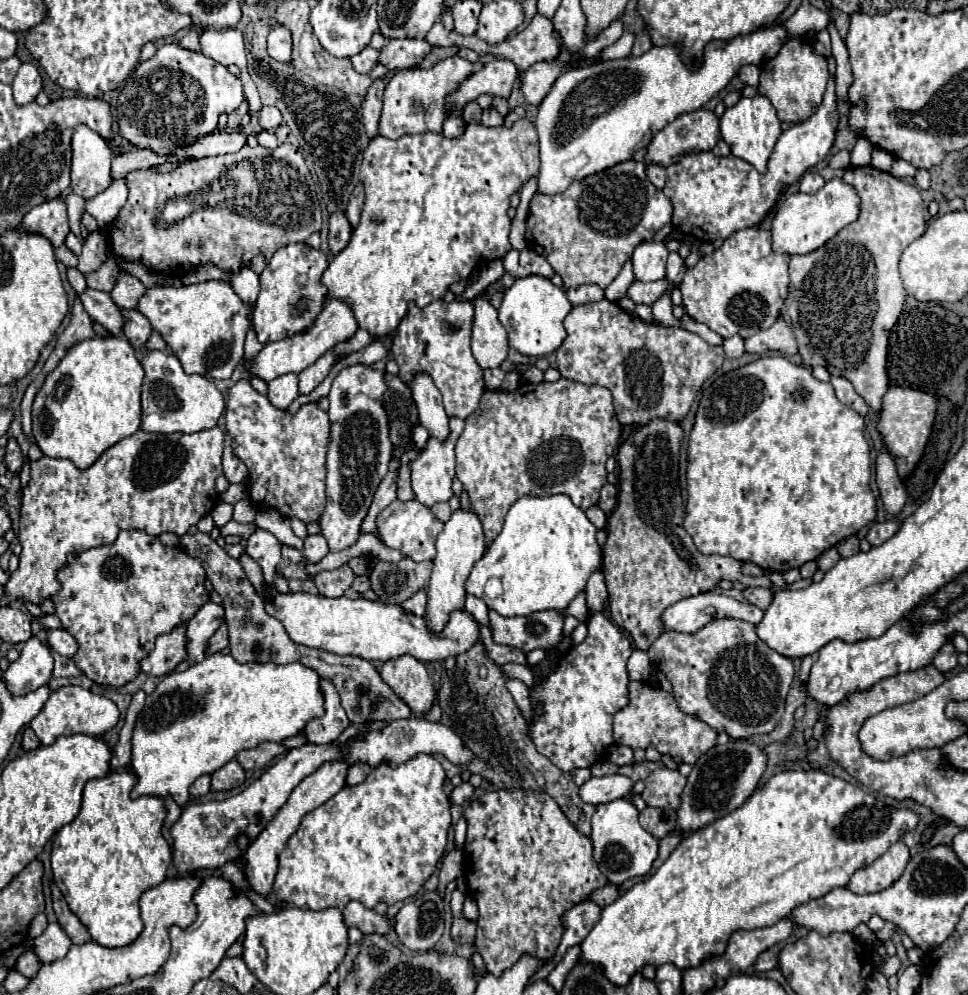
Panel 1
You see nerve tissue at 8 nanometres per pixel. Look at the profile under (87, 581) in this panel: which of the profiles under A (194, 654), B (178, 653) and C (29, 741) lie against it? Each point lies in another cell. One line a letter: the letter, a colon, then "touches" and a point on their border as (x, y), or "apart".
A: touches (196, 612)
B: touches (155, 641)
C: apart

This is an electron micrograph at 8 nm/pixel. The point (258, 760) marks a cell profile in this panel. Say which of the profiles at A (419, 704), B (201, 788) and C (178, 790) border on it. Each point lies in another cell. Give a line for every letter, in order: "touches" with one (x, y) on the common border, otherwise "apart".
A: apart
B: apart
C: touches (257, 746)

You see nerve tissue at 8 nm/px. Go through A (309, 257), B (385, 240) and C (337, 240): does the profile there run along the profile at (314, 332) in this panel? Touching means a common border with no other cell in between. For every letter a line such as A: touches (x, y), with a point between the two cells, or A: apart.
A: touches (300, 332)
B: touches (349, 308)
C: apart

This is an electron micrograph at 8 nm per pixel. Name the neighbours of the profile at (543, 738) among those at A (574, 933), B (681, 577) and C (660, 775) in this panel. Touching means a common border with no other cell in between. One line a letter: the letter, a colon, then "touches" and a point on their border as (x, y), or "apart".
A: apart
B: touches (622, 629)
C: apart

